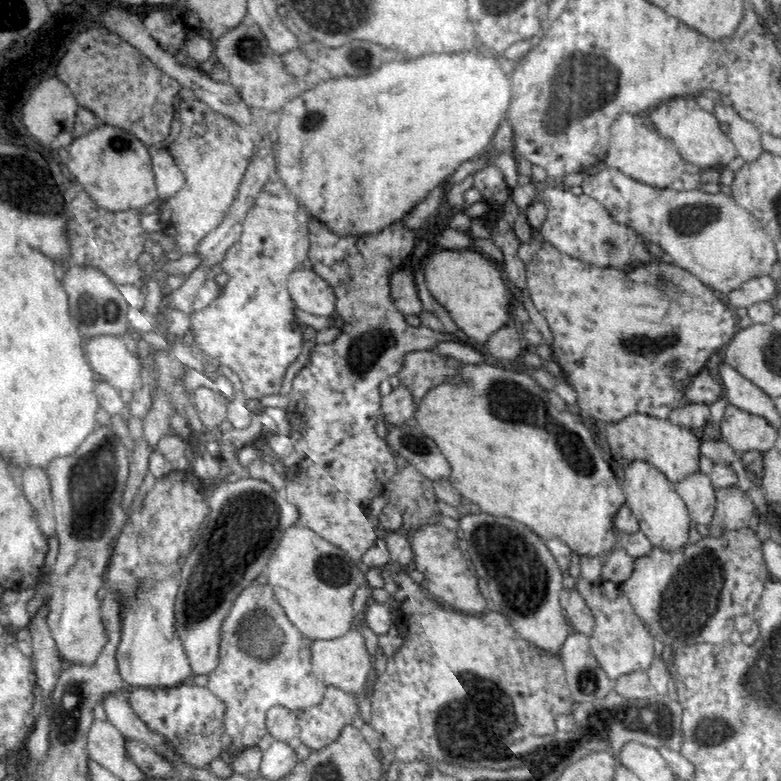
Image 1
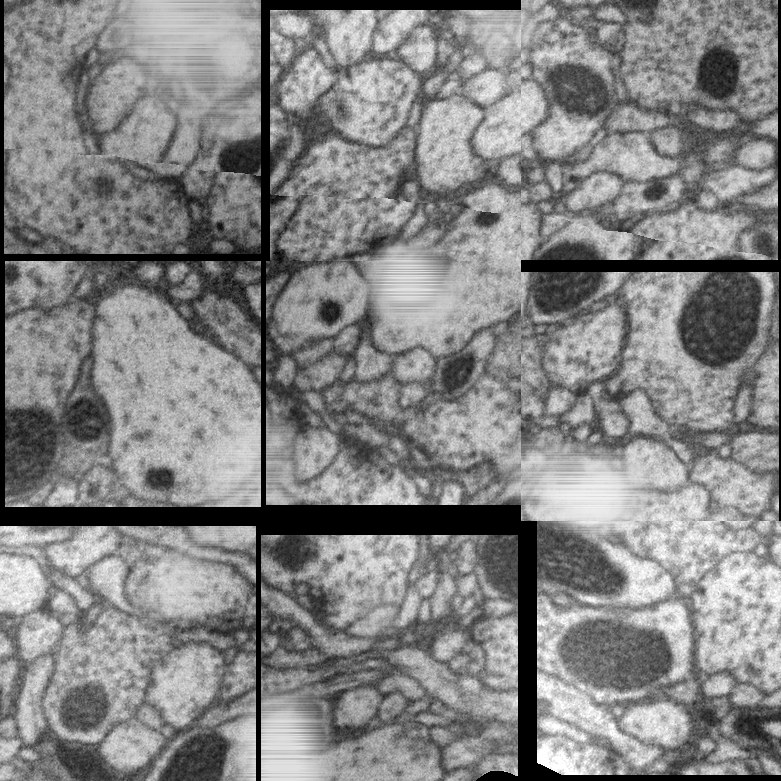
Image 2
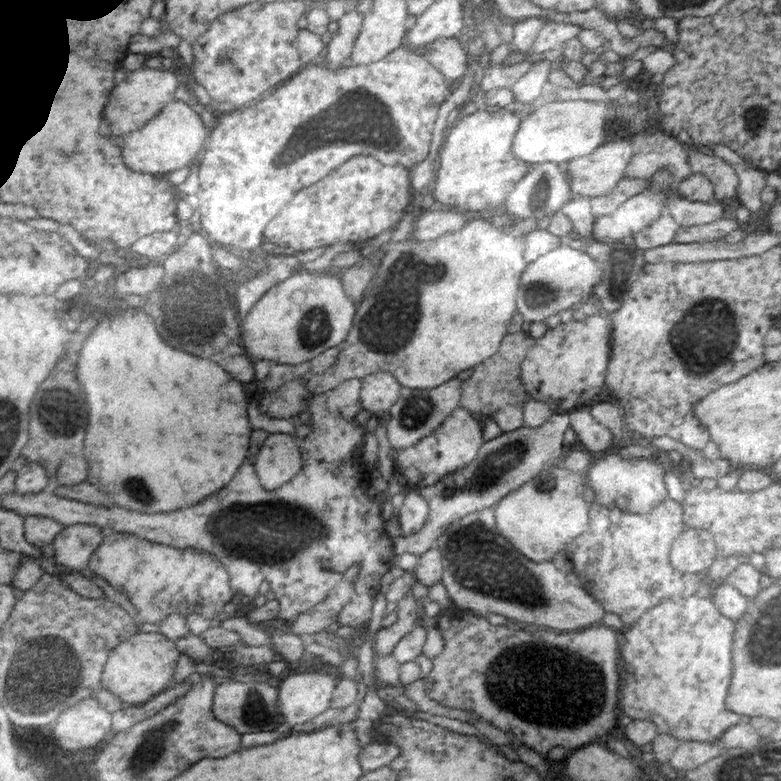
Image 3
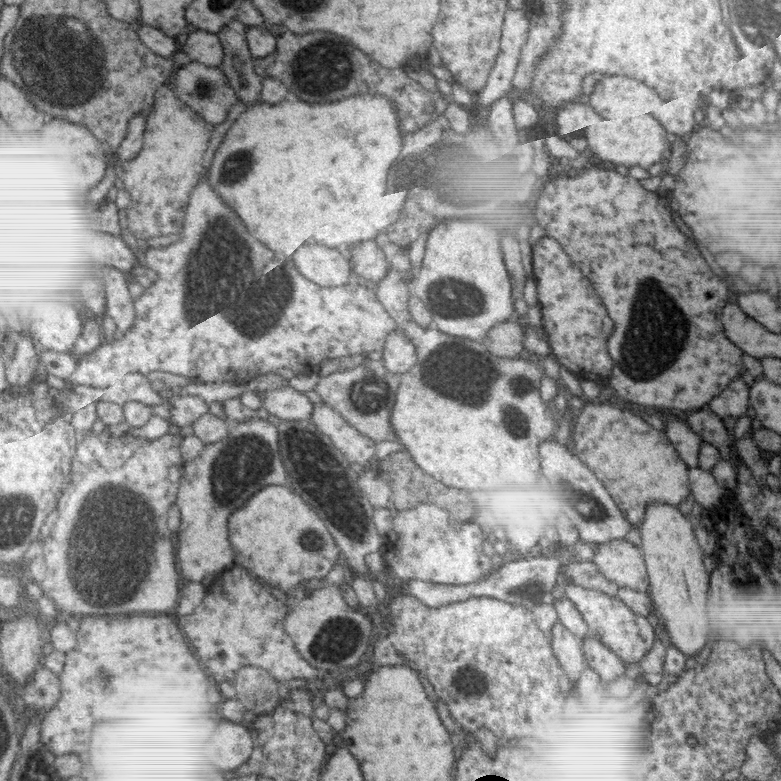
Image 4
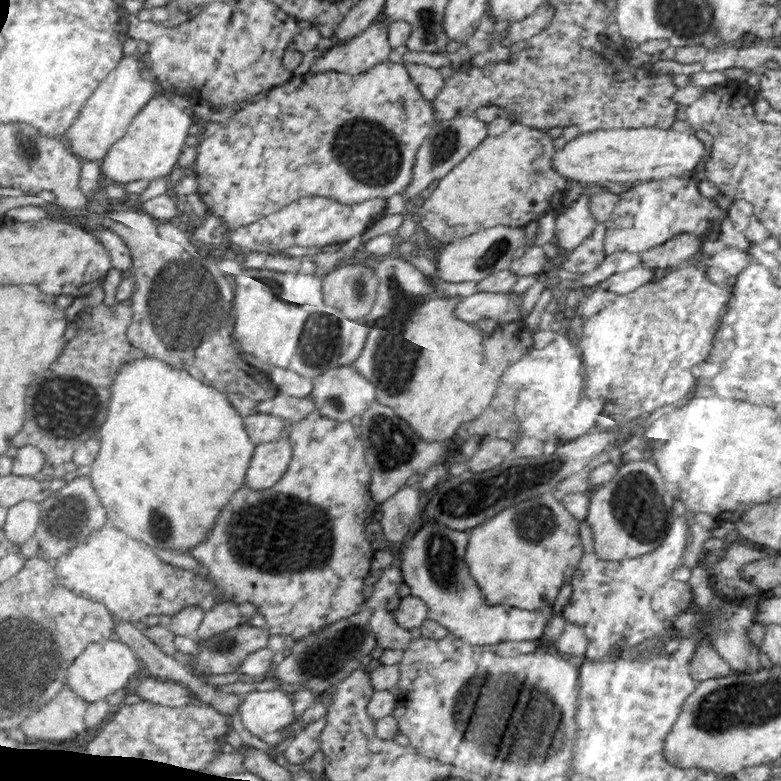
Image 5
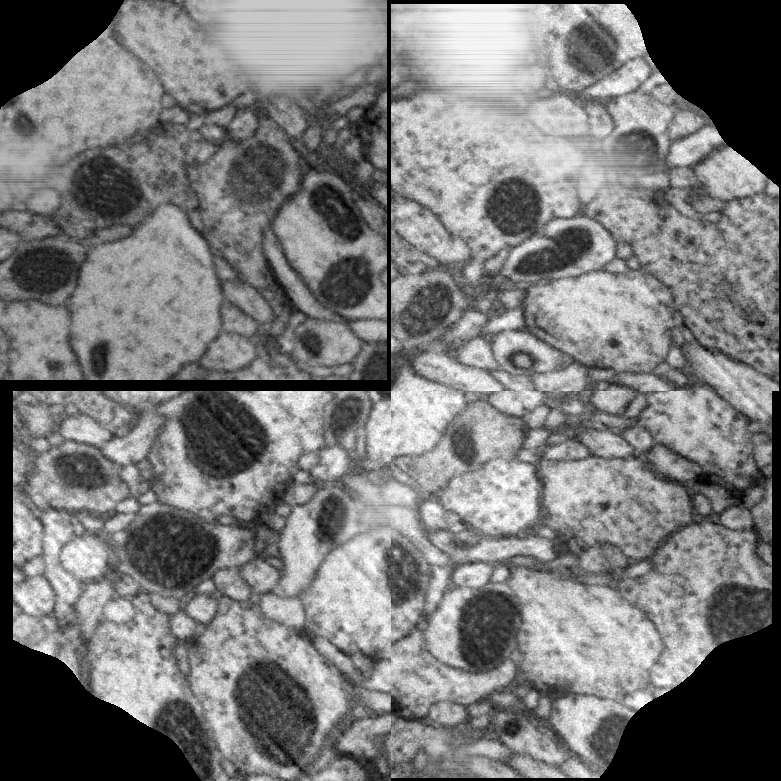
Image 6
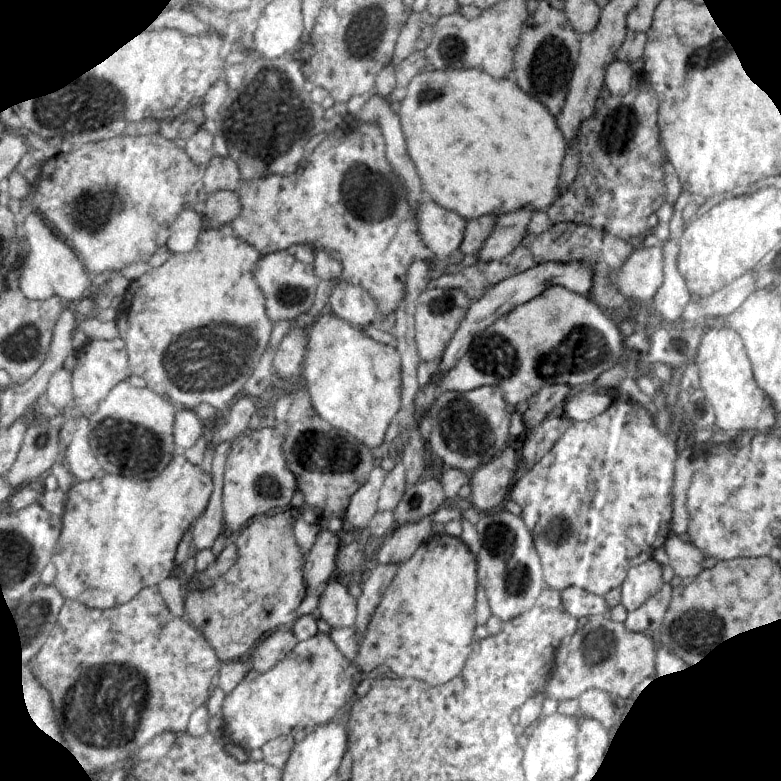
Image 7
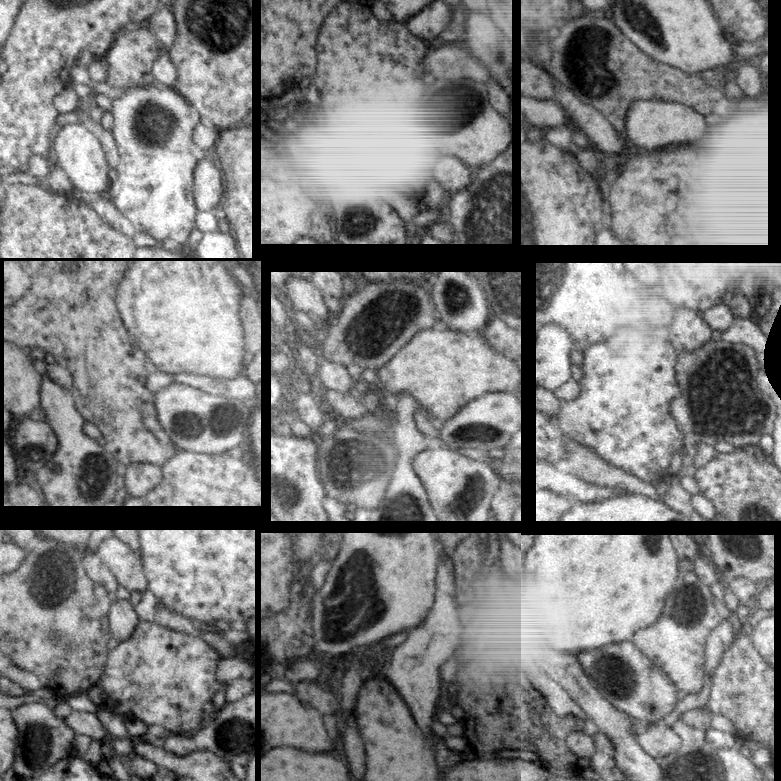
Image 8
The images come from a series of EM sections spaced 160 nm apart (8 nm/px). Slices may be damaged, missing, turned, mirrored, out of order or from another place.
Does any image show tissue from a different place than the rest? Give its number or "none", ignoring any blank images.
none

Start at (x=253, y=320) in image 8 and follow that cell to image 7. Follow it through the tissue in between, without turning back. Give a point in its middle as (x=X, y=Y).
(x=374, y=586)

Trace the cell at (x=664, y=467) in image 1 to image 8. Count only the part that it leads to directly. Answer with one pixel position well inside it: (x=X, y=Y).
(x=177, y=299)

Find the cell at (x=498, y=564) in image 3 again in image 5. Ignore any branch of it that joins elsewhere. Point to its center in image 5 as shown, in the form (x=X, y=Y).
(x=433, y=563)

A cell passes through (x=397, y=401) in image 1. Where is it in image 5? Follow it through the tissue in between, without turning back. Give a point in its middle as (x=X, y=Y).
(x=341, y=393)

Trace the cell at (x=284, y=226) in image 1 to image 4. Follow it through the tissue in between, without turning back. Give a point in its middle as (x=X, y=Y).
(x=240, y=308)

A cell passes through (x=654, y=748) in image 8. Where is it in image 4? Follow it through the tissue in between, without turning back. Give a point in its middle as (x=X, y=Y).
(x=205, y=48)

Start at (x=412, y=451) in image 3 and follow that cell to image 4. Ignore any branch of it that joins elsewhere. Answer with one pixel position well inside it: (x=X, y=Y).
(x=359, y=450)

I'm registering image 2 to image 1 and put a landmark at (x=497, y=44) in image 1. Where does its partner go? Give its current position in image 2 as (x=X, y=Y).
(x=71, y=271)

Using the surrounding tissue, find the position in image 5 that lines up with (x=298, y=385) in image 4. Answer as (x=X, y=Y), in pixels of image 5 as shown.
(x=389, y=501)

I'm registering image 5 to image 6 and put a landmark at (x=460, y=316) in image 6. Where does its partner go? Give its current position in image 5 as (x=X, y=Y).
(x=387, y=281)

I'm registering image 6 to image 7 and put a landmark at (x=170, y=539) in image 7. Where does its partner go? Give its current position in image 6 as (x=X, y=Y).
(x=560, y=582)

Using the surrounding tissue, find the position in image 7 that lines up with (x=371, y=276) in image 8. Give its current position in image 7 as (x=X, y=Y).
(x=288, y=469)

